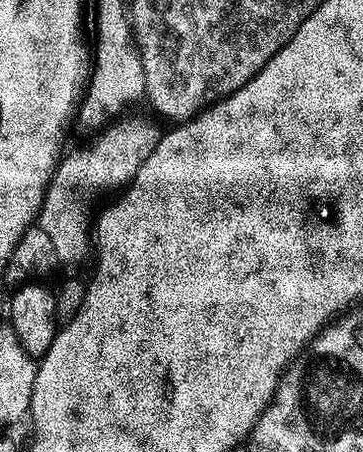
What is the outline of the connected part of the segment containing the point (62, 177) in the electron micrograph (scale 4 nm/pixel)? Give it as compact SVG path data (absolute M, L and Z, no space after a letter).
M115 122L101 132L102 139L91 147L63 154L46 186L42 208L38 210L36 225L48 233L56 249L59 264L82 263L92 255L92 227L86 223L86 198L93 191L106 191L109 187L125 188L136 177L140 165L158 143L159 128L148 123Z

